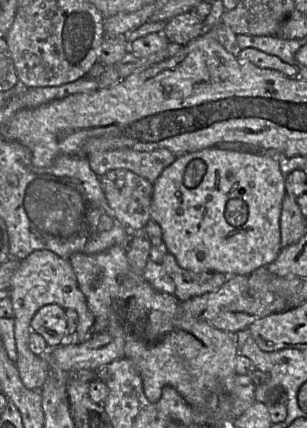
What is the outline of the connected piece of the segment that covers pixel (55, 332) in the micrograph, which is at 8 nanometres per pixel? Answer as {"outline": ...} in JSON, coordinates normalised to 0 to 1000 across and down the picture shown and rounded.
{"outline":[[[182,710],[134,717],[107,738],[98,766],[134,783],[160,811],[182,811],[218,790],[212,724]]]}

